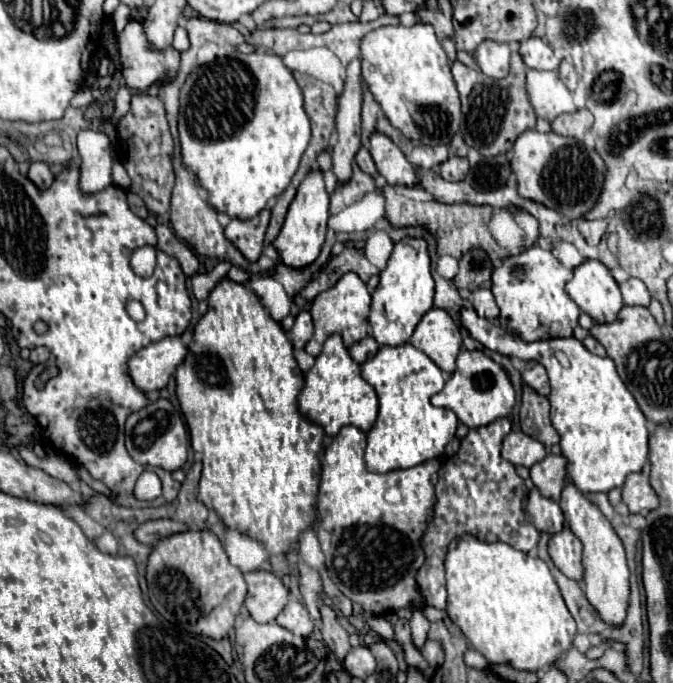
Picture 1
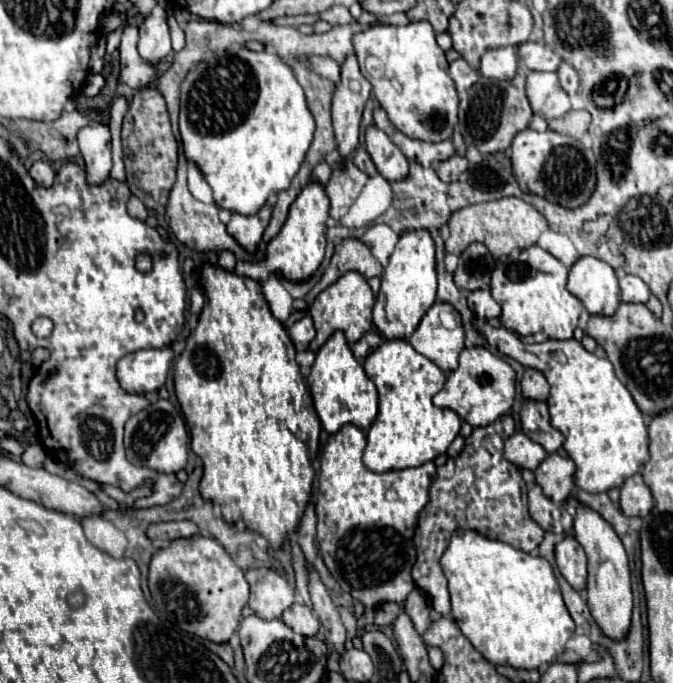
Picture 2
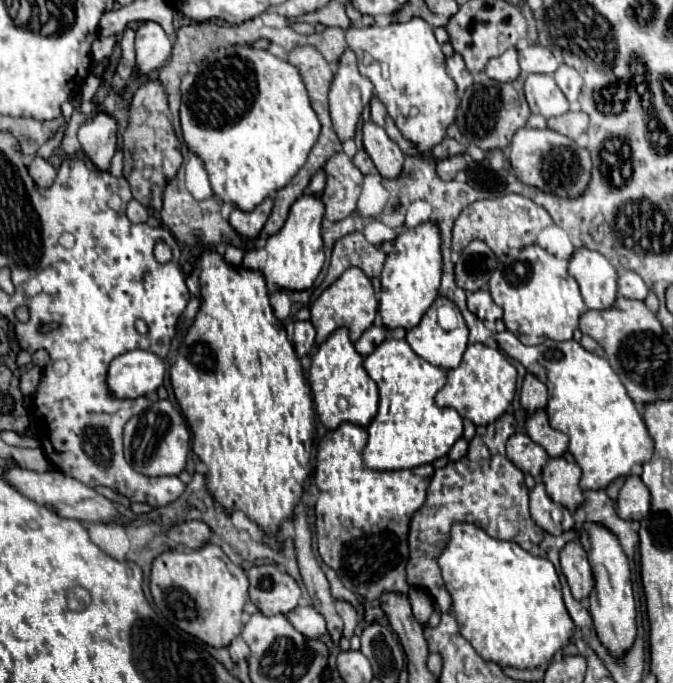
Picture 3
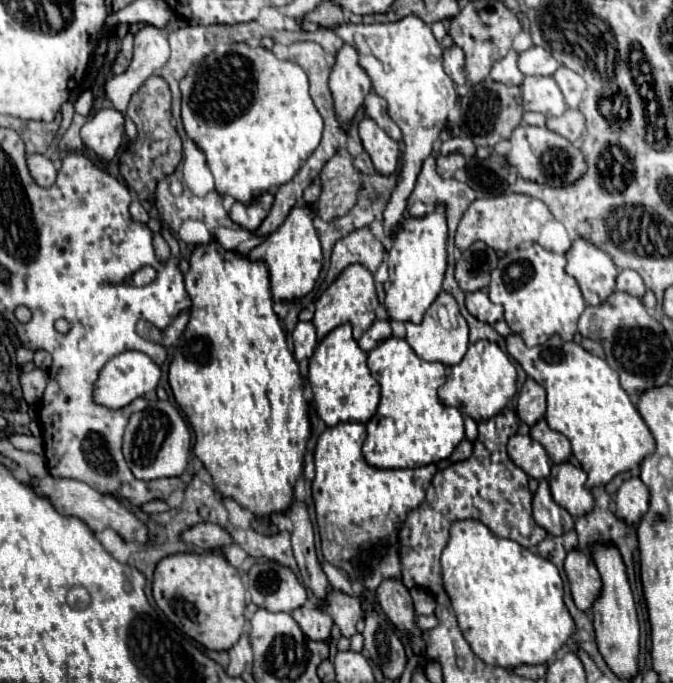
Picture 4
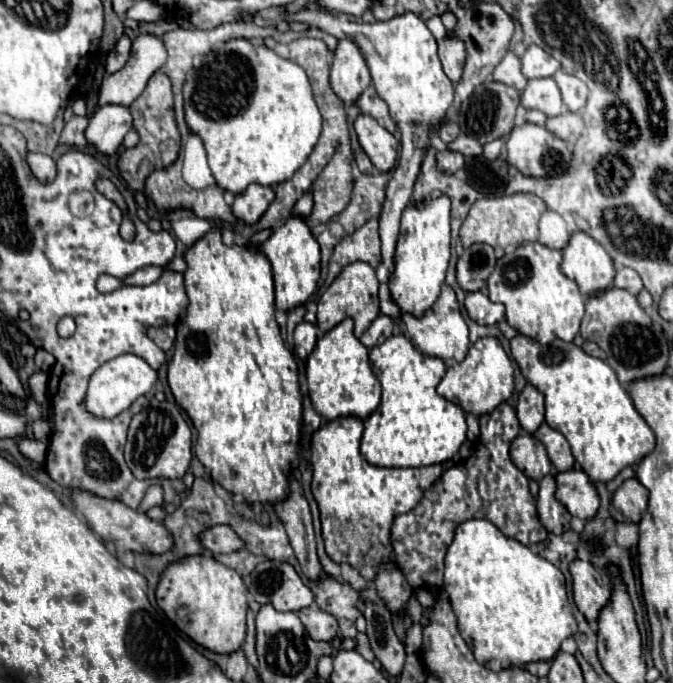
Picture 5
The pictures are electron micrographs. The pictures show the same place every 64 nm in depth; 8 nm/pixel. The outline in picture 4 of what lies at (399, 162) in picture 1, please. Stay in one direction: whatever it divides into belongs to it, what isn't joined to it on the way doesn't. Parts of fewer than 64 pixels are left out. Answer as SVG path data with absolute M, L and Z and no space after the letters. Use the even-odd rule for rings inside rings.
M362 118L358 124L358 134L364 150L370 154L376 170L380 174L396 172L400 160L400 146L392 140L372 118Z

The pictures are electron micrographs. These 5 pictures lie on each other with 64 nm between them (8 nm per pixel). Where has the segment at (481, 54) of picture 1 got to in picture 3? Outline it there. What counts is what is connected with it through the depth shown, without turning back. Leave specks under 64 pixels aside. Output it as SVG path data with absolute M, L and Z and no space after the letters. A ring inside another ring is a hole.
M516 48L506 50L502 56L492 58L486 66L484 72L488 78L498 80L498 82L512 82L520 76L520 66L518 66L518 52Z

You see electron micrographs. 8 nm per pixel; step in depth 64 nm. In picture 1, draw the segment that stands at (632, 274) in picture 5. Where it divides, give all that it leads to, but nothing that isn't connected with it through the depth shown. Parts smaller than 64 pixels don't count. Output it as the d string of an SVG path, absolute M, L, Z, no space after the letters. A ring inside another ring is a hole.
M628 278L626 282L620 284L622 298L626 306L648 306L650 304L650 292L646 284L638 278Z

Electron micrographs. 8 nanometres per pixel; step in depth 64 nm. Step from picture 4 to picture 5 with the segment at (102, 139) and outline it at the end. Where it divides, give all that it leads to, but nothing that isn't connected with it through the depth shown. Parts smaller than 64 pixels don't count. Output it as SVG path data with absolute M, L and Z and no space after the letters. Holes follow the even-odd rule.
M106 104L96 110L86 128L86 138L104 154L114 154L124 136L132 130L132 114L128 106Z

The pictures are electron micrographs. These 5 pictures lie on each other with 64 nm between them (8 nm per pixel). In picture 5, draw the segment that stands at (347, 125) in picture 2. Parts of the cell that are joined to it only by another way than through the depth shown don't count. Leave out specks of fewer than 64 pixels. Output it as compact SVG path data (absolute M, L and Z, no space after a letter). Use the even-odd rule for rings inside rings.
M350 38L338 40L334 50L334 62L330 68L330 86L344 100L344 104L356 102L360 92L370 84L370 70L358 48Z

